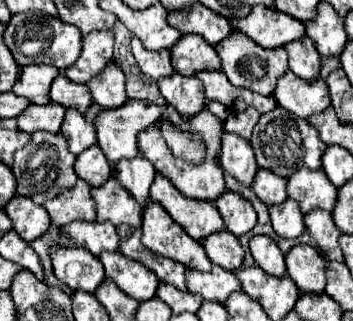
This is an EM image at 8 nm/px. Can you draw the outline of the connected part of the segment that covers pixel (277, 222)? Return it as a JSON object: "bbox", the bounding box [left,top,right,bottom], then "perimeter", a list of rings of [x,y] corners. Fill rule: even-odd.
{"bbox":[270,200,306,238],"perimeter":[[[286,200],[278,206],[270,208],[270,220],[274,226],[274,232],[280,238],[300,238],[306,232],[304,226],[304,214],[300,212],[298,204],[294,200]]]}

